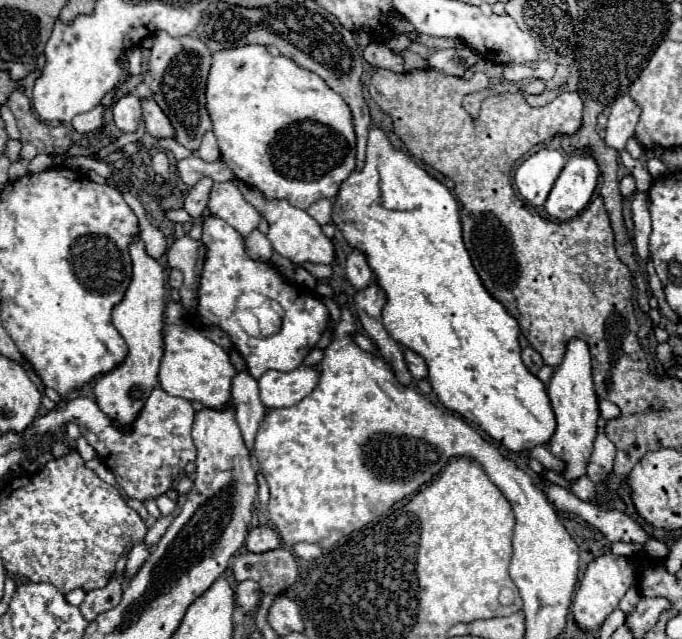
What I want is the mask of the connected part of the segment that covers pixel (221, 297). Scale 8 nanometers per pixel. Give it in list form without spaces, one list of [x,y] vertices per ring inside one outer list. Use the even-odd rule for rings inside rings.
[[[207,215],[203,219],[201,243],[207,247],[207,253],[205,253],[205,265],[203,265],[201,283],[199,283],[199,313],[197,313],[199,317],[197,317],[197,323],[221,327],[231,337],[231,343],[241,353],[241,357],[247,363],[247,369],[249,369],[251,377],[255,377],[255,379],[259,379],[269,369],[293,371],[295,367],[299,367],[303,363],[305,355],[317,345],[323,331],[327,329],[327,323],[329,323],[327,307],[311,291],[301,289],[299,285],[285,283],[275,267],[271,267],[267,263],[253,261],[247,253],[243,253],[243,237],[241,237],[239,231],[235,231],[231,225],[227,225],[227,221],[223,221],[219,217],[213,217],[213,215]],[[265,299],[277,301],[279,309],[281,309],[281,329],[271,337],[261,337],[259,319],[253,313],[253,309],[263,305]]]

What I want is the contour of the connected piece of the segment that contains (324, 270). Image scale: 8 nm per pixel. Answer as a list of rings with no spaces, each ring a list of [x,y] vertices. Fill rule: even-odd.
[[[303,263],[301,265],[303,269],[307,269],[313,277],[321,277],[321,279],[329,279],[333,273],[331,273],[331,267],[329,265],[311,265],[311,263]]]

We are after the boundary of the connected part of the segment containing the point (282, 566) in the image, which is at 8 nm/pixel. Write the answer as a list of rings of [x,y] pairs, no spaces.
[[[273,549],[267,553],[241,553],[233,559],[233,575],[237,581],[245,581],[245,579],[253,579],[261,585],[263,593],[271,593],[271,595],[281,595],[285,593],[297,579],[297,559],[293,557],[293,553],[289,549]]]

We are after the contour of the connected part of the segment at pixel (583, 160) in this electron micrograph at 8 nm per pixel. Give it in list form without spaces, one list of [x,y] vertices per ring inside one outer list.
[[[573,155],[559,173],[555,189],[551,189],[551,197],[545,201],[545,211],[559,221],[573,219],[591,201],[597,177],[599,167],[591,155]]]

